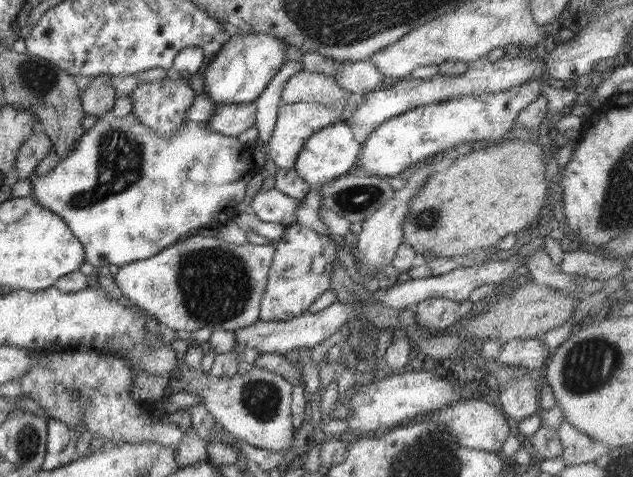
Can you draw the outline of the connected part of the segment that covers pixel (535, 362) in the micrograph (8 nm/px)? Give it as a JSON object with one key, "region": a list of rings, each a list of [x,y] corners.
{"region":[[[515,339],[501,344],[498,361],[503,367],[543,371],[550,353],[537,339]]]}

